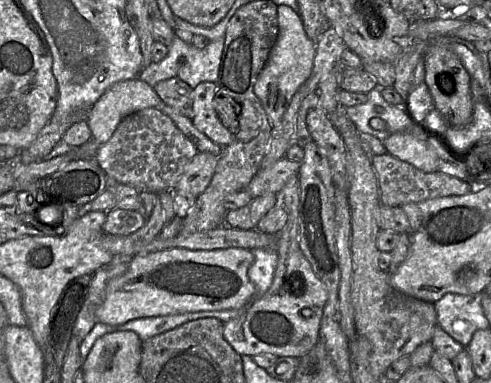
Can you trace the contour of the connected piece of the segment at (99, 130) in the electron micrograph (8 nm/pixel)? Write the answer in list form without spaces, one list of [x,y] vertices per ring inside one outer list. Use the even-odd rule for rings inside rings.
[[[139,78],[123,80],[109,87],[89,108],[86,122],[92,137],[102,145],[123,118],[161,103],[154,88],[146,82]]]

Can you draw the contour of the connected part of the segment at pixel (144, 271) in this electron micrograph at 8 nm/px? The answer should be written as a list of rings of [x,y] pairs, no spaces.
[[[235,247],[215,250],[174,248],[137,255],[132,258],[123,275],[109,281],[105,298],[95,312],[95,323],[113,326],[144,317],[241,308],[255,295],[255,286],[248,277],[248,270],[253,262],[254,255],[251,250]]]

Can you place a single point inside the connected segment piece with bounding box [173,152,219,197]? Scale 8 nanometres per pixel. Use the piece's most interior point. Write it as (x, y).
(197, 175)

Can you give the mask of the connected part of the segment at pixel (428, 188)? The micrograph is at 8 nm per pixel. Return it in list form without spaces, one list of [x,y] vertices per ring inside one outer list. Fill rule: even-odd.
[[[388,153],[372,155],[371,164],[377,175],[379,201],[380,205],[383,206],[401,207],[408,203],[418,203],[439,197],[462,196],[474,190],[473,187],[465,181],[439,171],[425,173]]]

